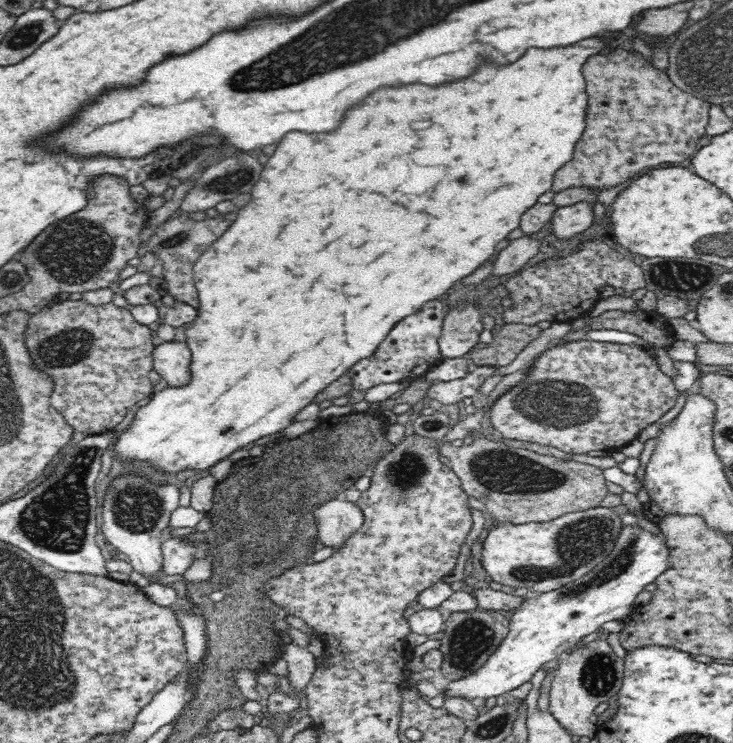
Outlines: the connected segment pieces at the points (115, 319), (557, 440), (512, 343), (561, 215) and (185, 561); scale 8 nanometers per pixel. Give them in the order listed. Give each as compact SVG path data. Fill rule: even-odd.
M68 299L55 300L39 312L31 314L25 341L34 364L38 369L44 370L44 373L50 374L54 381L50 398L52 407L64 415L66 422L74 427L76 432L97 435L112 431L136 402L153 394L153 385L148 372L153 369L154 364L152 359L154 333L154 327L136 322L131 311L115 306L114 303L92 306L82 299Z
M577 340L549 346L534 359L526 378L496 398L490 422L496 433L508 440L526 440L553 446L570 454L590 450L620 450L636 438L655 430L655 422L674 408L678 391L671 377L662 373L656 359L639 346Z
M505 324L498 331L493 346L479 345L468 353L467 358L472 368L480 365L490 365L496 368L506 366L529 342L538 338L540 331L537 325Z
M580 201L558 207L550 220L552 232L558 239L569 239L582 233L594 221L593 203Z
M181 537L168 538L164 540L161 545L164 564L162 564L162 571L164 575L182 575L188 568L194 558L204 559L210 550L207 550L209 543L205 543L202 548L181 540Z

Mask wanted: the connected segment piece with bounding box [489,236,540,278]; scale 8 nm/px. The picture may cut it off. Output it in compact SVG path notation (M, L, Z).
M524 236L513 240L502 249L493 262L493 269L489 276L506 276L506 274L517 273L524 264L536 255L540 248L540 240L534 236Z

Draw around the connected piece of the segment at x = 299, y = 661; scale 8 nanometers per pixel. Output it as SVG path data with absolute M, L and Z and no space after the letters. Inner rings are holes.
M292 643L284 646L282 658L286 660L289 674L286 678L288 687L296 691L305 690L316 670L315 658L307 649Z

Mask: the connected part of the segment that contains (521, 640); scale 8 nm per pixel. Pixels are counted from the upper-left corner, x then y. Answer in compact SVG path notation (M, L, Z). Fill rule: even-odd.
M626 526L621 531L618 541L609 556L575 582L570 582L550 592L543 592L524 598L522 604L515 610L510 618L509 632L504 642L498 646L477 671L468 673L458 680L450 681L444 689L445 696L456 696L469 699L475 703L483 702L490 696L506 696L507 692L518 688L524 682L530 682L532 676L542 668L542 664L550 660L561 659L566 655L566 650L572 649L582 638L596 632L604 622L610 620L626 620L626 617L634 612L634 598L644 590L647 584L655 583L656 578L668 570L668 558L670 558L668 545L664 535L655 536L638 527Z

